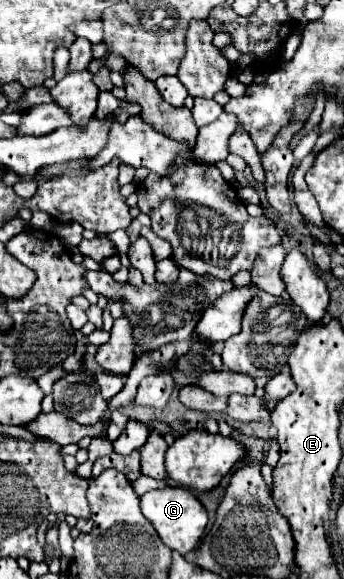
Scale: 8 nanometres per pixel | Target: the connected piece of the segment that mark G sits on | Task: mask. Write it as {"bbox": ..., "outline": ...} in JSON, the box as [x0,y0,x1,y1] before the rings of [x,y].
{"bbox":[141,486,207,556],"outline":[[[165,486],[161,490],[145,492],[141,496],[141,510],[143,510],[143,516],[155,526],[159,538],[171,550],[177,550],[183,556],[199,544],[199,540],[201,540],[201,536],[205,532],[205,526],[207,526],[207,510],[183,486]]]}

